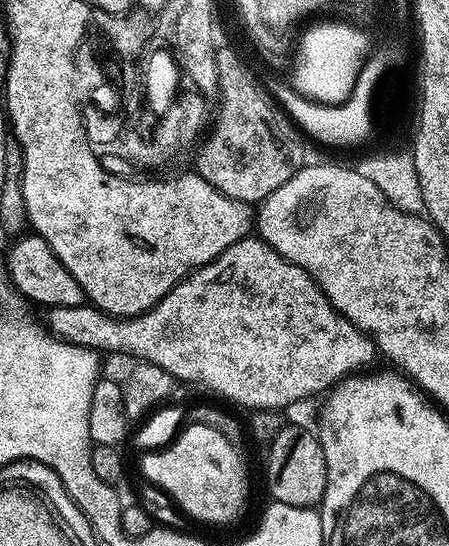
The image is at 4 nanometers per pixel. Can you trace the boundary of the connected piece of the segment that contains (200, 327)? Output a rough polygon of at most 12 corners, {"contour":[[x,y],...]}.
{"contour":[[259,237],[144,315],[47,308],[247,409],[363,372],[374,344]]}

